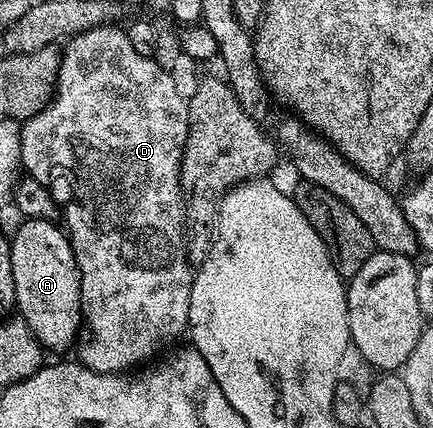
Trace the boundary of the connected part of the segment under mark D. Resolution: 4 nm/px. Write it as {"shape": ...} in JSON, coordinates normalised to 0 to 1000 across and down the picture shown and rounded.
{"shape":[[[245,61],[206,68],[166,86],[148,105],[122,231],[113,236],[106,252],[90,257],[90,266],[81,266],[69,280],[48,290],[48,390],[79,421],[109,439],[122,458],[122,470],[134,477],[145,514],[150,505],[145,533],[178,593],[178,626],[187,636],[192,766],[199,778],[206,773],[206,787],[196,797],[194,792],[185,797],[185,804],[189,801],[185,848],[222,869],[289,874],[351,843],[365,827],[379,825],[393,811],[388,804],[416,776],[430,773],[436,755],[436,708],[450,626],[436,614],[432,596],[430,451],[418,437],[418,371],[427,357],[427,334],[436,313],[432,224],[430,217],[418,217],[418,206],[409,199],[406,182],[400,180],[402,171],[393,161],[370,159],[353,133],[316,124],[312,107],[303,107],[296,72],[286,63],[275,63]]]}

